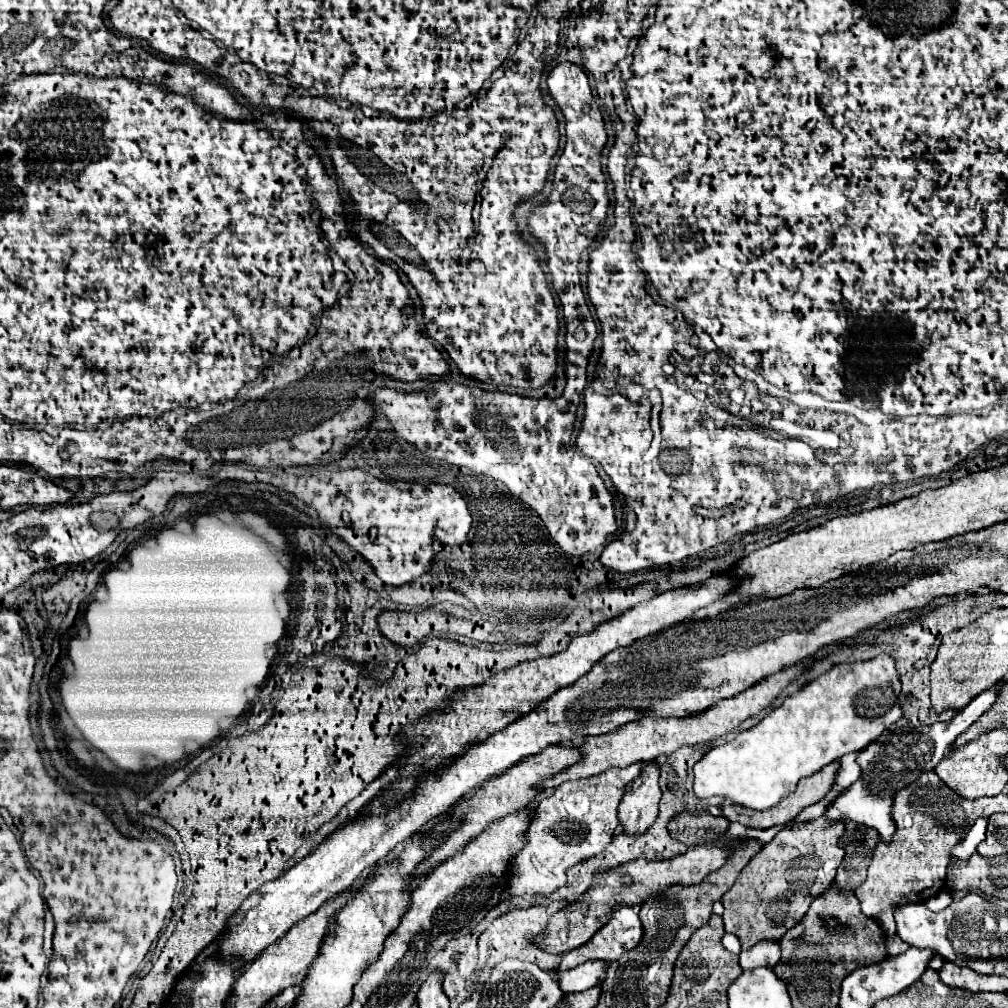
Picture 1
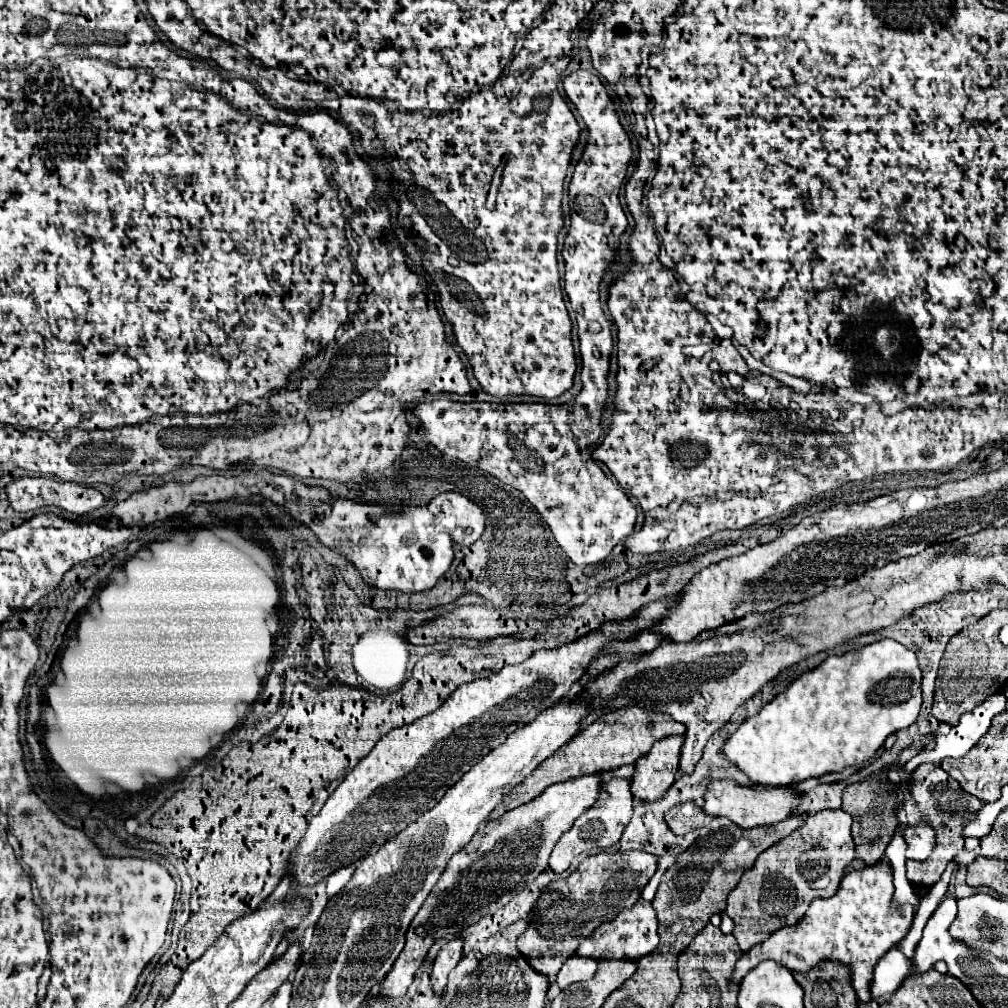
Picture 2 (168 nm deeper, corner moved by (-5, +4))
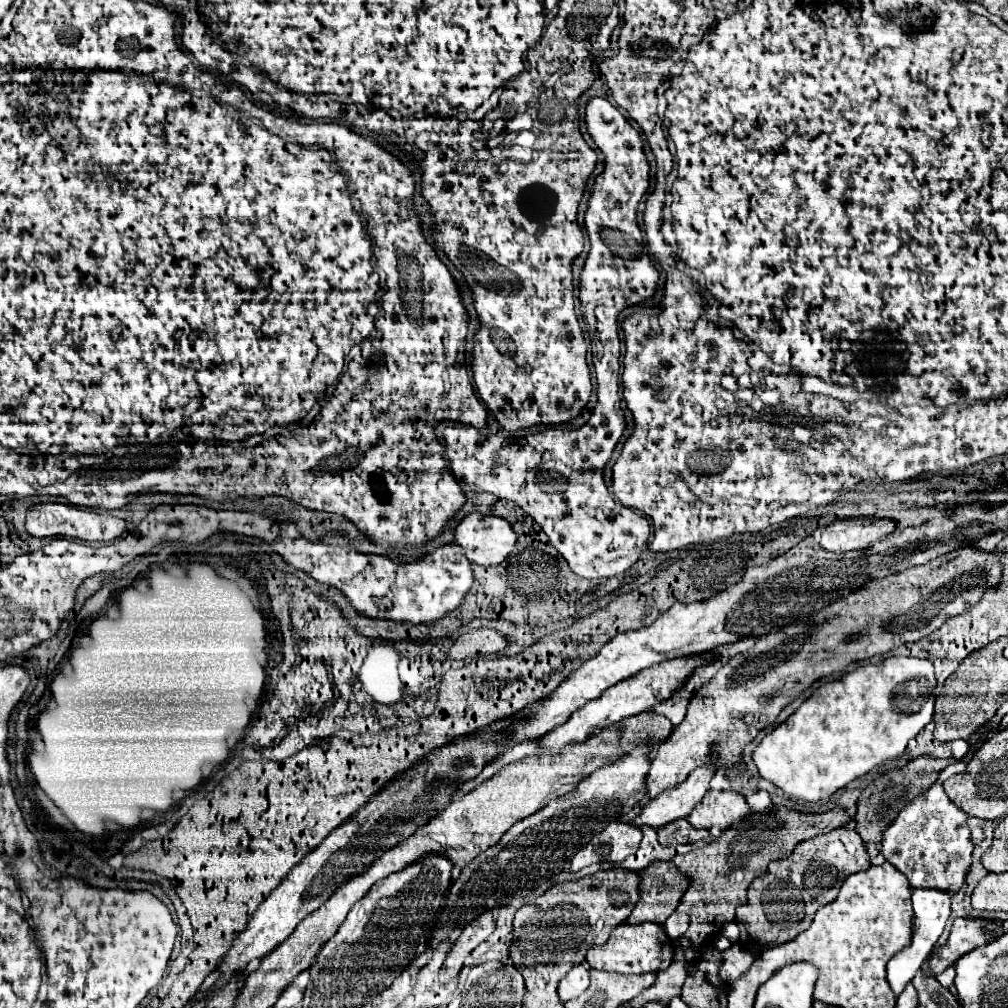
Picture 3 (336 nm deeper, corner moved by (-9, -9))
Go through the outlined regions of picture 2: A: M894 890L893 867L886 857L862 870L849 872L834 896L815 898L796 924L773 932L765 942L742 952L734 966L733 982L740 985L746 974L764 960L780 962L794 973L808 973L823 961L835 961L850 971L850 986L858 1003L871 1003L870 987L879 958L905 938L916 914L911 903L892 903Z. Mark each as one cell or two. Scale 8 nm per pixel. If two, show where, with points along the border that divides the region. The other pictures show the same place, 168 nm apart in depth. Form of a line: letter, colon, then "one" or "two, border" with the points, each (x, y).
A: one

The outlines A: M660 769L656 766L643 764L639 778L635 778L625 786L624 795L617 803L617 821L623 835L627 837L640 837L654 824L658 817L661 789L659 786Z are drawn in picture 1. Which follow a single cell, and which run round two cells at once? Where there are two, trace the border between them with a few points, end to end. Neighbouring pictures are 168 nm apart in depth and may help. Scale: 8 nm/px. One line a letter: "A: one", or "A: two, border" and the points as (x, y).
A: one

